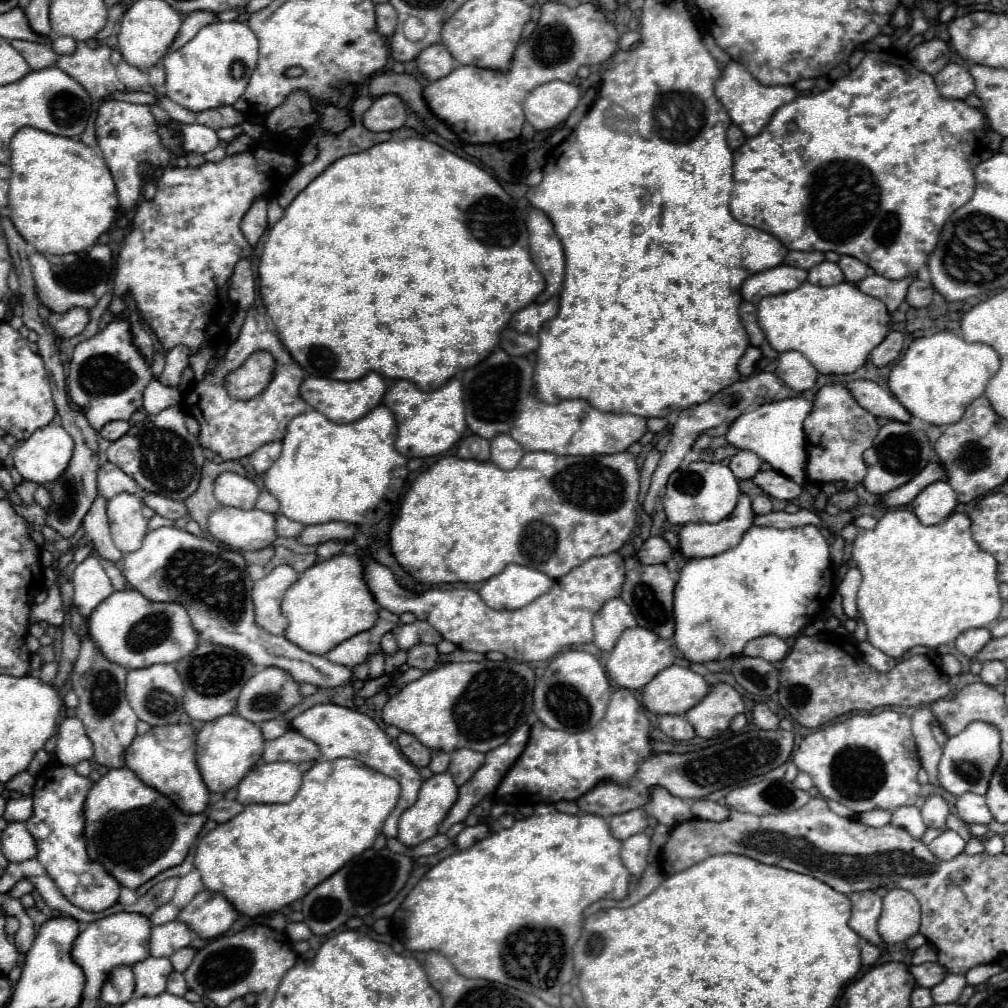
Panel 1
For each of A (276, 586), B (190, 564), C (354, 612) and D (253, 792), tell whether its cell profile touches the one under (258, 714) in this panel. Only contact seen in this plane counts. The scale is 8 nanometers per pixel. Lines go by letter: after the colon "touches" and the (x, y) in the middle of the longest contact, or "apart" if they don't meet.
A: apart
B: touches (282, 670)
C: apart
D: apart

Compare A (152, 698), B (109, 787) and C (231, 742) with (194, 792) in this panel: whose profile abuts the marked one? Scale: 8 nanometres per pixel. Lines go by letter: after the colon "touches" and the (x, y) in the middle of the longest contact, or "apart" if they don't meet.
A: touches (162, 725)
B: touches (162, 793)
C: touches (198, 767)

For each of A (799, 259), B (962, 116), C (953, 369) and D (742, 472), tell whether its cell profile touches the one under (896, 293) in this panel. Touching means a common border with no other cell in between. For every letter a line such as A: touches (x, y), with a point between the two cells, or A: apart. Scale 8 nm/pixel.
A: apart
B: touches (890, 278)
C: apart
D: apart

